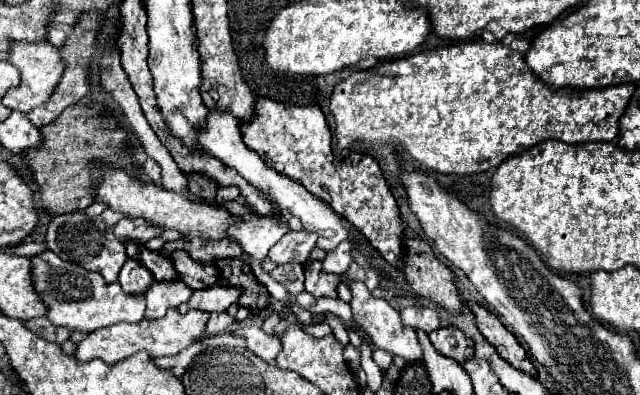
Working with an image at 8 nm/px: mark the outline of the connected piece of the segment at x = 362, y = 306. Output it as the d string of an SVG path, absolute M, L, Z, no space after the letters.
M348 283L348 285L352 289L352 301L350 301L352 315L354 315L356 323L370 335L372 345L376 349L384 349L384 351L392 353L394 357L402 357L406 361L406 365L422 363L422 347L420 347L418 339L416 339L416 331L402 325L398 311L392 309L388 301L374 299L372 293L362 283Z

